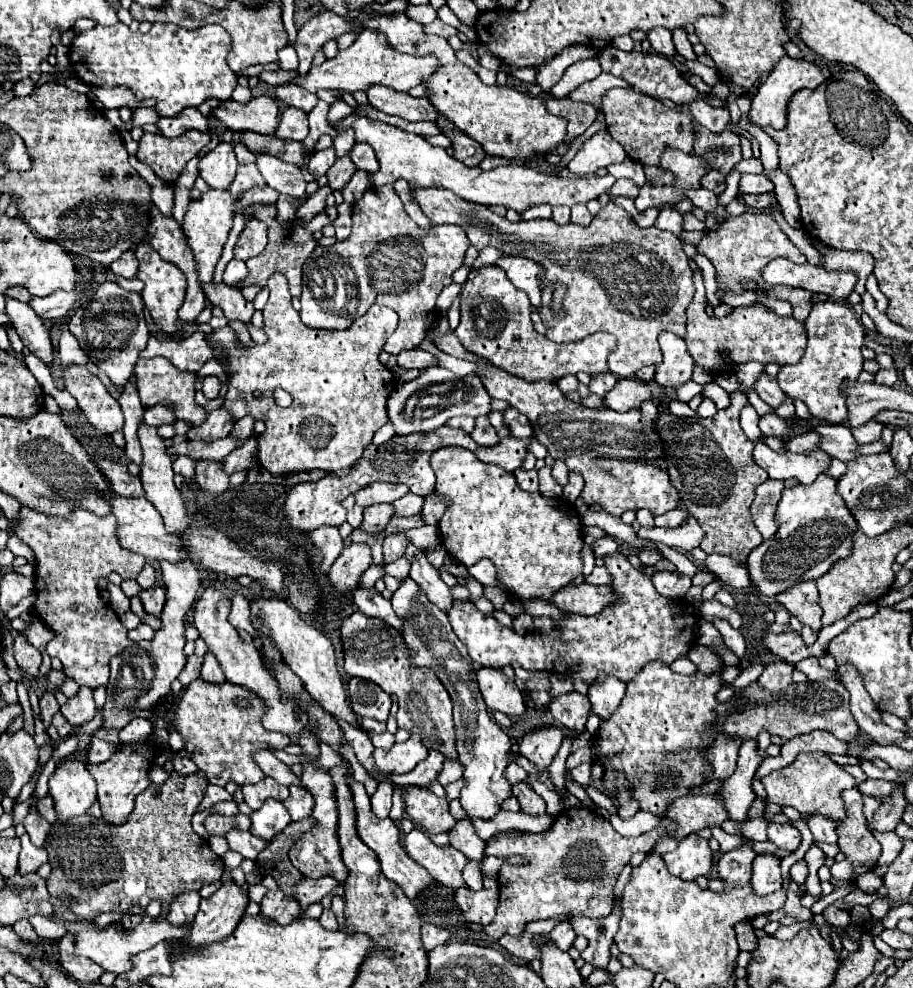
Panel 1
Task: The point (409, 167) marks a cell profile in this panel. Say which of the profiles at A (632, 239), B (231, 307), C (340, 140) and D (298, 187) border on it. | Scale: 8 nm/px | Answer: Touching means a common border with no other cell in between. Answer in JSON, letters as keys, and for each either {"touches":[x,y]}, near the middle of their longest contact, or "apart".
{"A":{"touches":[451,191]},"B":"apart","C":{"touches":[352,132]},"D":"apart"}

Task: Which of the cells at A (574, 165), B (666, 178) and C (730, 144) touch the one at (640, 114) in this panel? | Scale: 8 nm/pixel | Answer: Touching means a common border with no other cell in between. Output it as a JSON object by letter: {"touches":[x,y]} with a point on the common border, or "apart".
{"A":{"touches":[617,141]},"B":{"touches":[651,165]},"C":{"touches":[694,138]}}

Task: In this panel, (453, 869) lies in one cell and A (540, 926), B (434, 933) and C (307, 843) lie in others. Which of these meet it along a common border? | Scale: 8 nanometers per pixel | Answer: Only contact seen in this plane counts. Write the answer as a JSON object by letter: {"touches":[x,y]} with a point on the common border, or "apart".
{"A":"apart","B":"apart","C":"apart"}

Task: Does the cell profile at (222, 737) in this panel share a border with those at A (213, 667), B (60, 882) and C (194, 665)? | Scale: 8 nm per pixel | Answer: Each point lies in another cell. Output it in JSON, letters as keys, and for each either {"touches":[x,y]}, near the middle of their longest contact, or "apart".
{"A":{"touches":[211,682]},"B":{"touches":[205,773]},"C":{"touches":[192,681]}}

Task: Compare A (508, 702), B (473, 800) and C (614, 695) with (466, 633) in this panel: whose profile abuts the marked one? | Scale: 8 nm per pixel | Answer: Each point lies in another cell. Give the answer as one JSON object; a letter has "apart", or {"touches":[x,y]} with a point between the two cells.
{"A":{"touches":[489,666]},"B":{"touches":[460,640]},"C":{"touches":[608,674]}}

